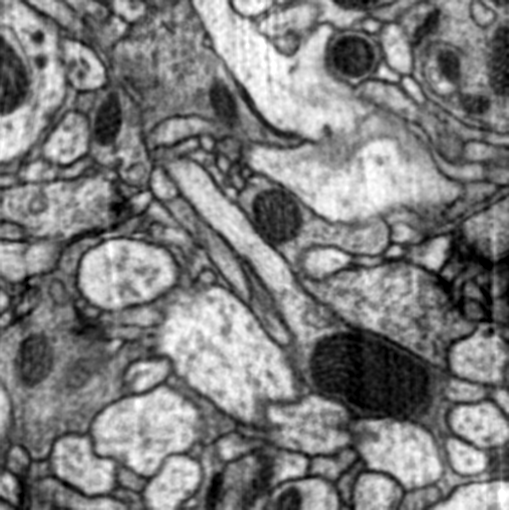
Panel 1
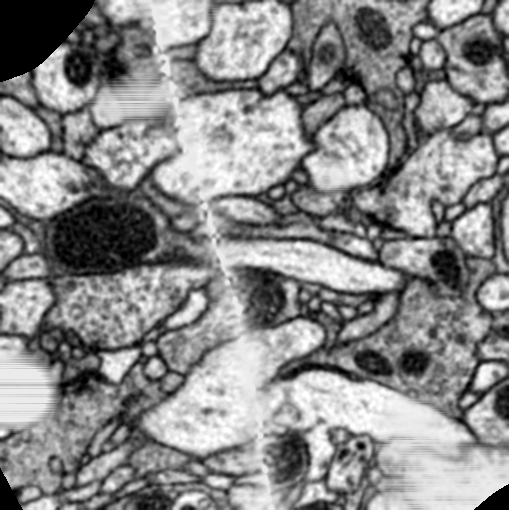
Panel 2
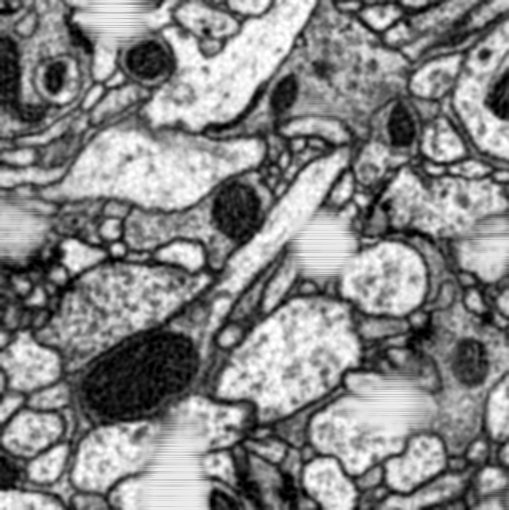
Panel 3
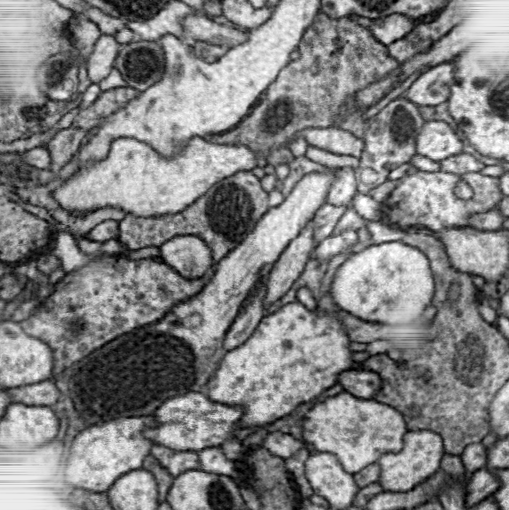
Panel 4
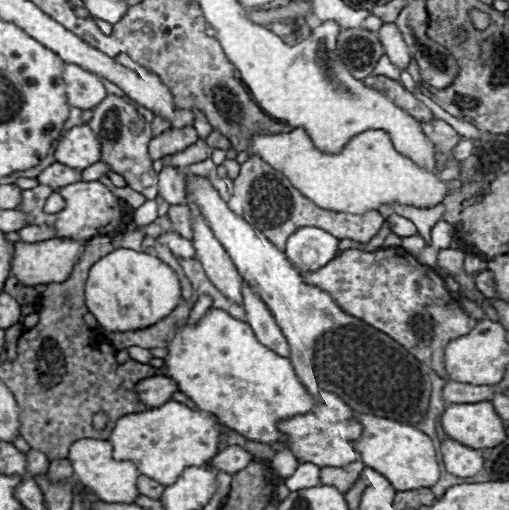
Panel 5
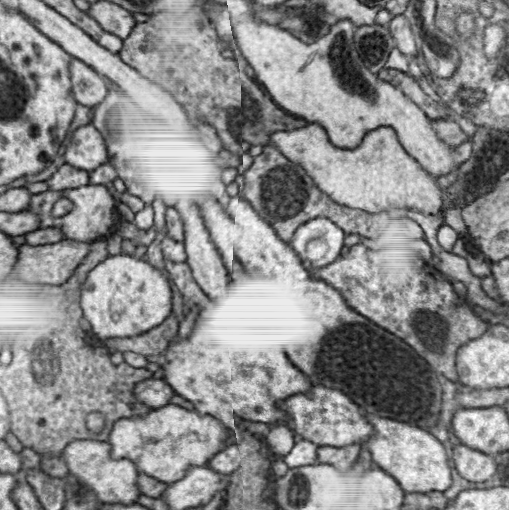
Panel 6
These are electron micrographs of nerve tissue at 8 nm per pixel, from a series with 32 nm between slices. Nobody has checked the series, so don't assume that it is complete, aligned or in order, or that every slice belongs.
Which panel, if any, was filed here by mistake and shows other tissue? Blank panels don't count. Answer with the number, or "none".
none

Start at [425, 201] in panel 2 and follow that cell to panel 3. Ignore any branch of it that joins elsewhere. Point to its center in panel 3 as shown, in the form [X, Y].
[447, 207]

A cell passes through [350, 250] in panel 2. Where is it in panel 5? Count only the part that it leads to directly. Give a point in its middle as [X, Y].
[171, 180]

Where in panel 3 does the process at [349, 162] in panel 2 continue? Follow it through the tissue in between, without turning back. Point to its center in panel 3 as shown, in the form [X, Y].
[389, 279]

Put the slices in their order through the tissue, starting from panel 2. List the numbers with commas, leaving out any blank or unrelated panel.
2, 3, 1, 4, 5, 6

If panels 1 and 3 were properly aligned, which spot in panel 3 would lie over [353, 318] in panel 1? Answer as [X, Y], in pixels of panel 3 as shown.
[154, 317]

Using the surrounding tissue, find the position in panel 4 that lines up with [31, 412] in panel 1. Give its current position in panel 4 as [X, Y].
[466, 411]

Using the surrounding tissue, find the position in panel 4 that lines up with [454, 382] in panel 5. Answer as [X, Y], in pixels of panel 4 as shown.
[43, 383]

